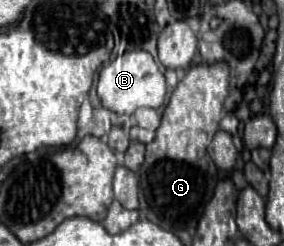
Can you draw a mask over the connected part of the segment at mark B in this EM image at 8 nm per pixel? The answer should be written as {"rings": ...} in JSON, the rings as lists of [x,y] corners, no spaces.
{"rings":[[[128,51],[102,67],[98,79],[98,97],[102,105],[114,113],[134,113],[138,107],[158,109],[166,97],[164,73],[148,51]]]}

